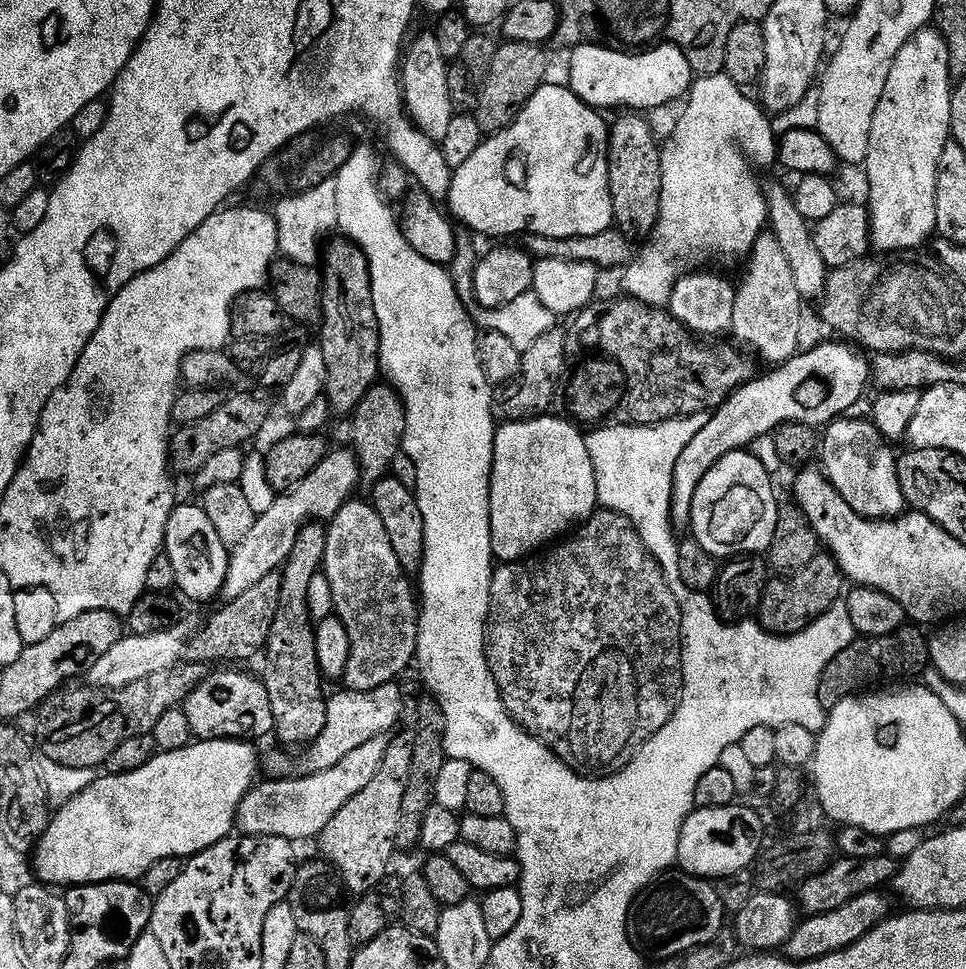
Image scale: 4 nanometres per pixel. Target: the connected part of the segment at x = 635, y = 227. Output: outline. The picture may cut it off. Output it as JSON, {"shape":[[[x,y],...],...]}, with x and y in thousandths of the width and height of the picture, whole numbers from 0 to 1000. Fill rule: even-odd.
{"shape":[[[642,118],[638,125],[633,125],[631,135],[629,138],[629,183],[631,184],[631,204],[634,205],[634,225],[637,234],[645,239],[651,246],[671,246],[677,238],[683,223],[683,201],[685,200],[685,163],[683,162],[684,150],[680,147],[679,140],[675,137],[675,132],[666,124],[663,118]]]}

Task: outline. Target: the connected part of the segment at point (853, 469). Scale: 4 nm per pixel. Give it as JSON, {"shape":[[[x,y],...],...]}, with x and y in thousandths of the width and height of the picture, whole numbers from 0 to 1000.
{"shape":[[[871,431],[861,434],[852,443],[849,461],[847,463],[847,475],[850,475],[851,486],[857,496],[876,514],[876,518],[888,531],[896,537],[921,537],[937,527],[938,517],[936,507],[930,493],[928,477],[929,467],[923,467],[924,459],[914,450],[906,438],[894,433],[878,433],[882,431]]]}

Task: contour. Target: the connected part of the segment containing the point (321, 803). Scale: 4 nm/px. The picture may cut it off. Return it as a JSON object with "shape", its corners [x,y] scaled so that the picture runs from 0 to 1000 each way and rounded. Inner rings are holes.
{"shape":[[[401,759],[383,762],[383,766],[358,778],[350,791],[342,791],[342,795],[311,799],[305,803],[273,803],[262,808],[246,832],[244,854],[255,863],[283,863],[303,869],[330,864],[337,852],[342,852],[342,844],[383,809],[383,803],[387,803],[398,785],[402,765]]]}

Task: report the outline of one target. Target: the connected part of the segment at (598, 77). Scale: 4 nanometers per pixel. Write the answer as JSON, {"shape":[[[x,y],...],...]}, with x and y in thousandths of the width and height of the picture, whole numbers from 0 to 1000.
{"shape":[[[690,43],[680,44],[670,52],[643,52],[622,44],[599,45],[591,51],[589,58],[592,59],[588,62],[587,86],[604,107],[618,114],[687,111],[704,98],[705,102],[718,84],[711,53]]]}

